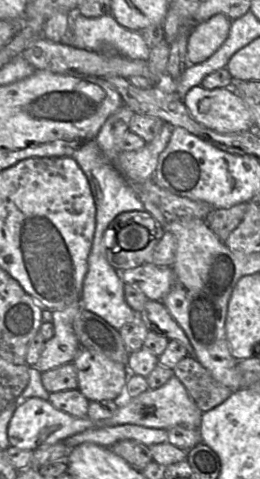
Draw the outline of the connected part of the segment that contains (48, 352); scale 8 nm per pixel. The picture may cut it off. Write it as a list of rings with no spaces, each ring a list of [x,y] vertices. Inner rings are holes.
[[[73,302],[63,310],[50,311],[53,312],[54,334],[44,342],[40,358],[34,366],[39,372],[72,363],[77,356],[80,344],[73,329],[73,321],[81,308],[81,302]]]

